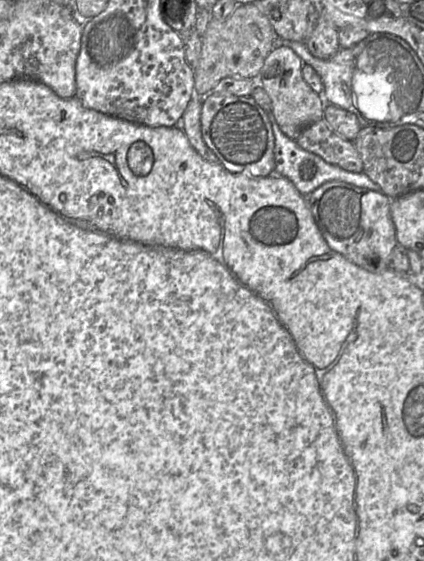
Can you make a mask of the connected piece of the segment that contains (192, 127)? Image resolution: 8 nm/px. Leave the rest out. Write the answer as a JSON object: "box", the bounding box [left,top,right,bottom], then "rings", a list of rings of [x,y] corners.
{"box":[180,93,220,163],"rings":[[[196,93],[192,94],[192,98],[185,109],[180,121],[180,127],[186,134],[192,147],[198,154],[208,162],[220,163],[217,156],[205,144],[201,130],[201,111],[203,98]]]}

